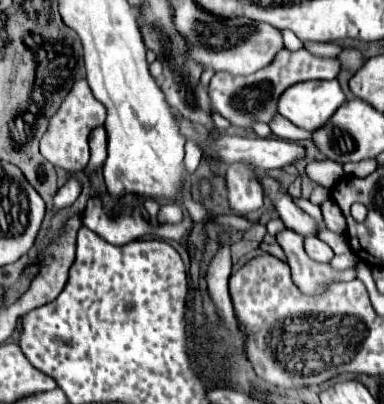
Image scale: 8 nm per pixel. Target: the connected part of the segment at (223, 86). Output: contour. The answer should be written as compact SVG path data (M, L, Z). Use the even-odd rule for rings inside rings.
M286 47L280 49L274 55L274 61L270 61L270 65L262 67L260 71L252 73L252 75L244 75L244 77L232 77L228 73L216 73L210 81L208 87L208 95L212 101L212 107L226 117L232 125L236 127L244 127L250 129L254 125L254 121L264 121L270 123L274 119L274 115L278 115L278 99L280 95L302 81L310 81L310 79L334 79L340 71L338 61L334 59L322 59L322 57L314 57L312 53L308 53L306 49L298 49L298 51L288 51Z

